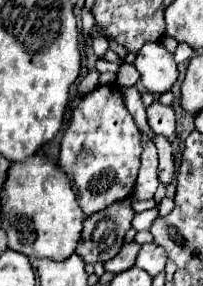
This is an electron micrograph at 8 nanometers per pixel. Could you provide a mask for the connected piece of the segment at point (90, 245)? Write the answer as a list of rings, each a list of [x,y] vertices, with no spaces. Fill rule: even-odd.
[[[132,198],[114,202],[112,206],[88,216],[84,220],[76,254],[80,254],[86,262],[106,262],[114,258],[122,248],[124,234],[132,228],[132,218]]]

